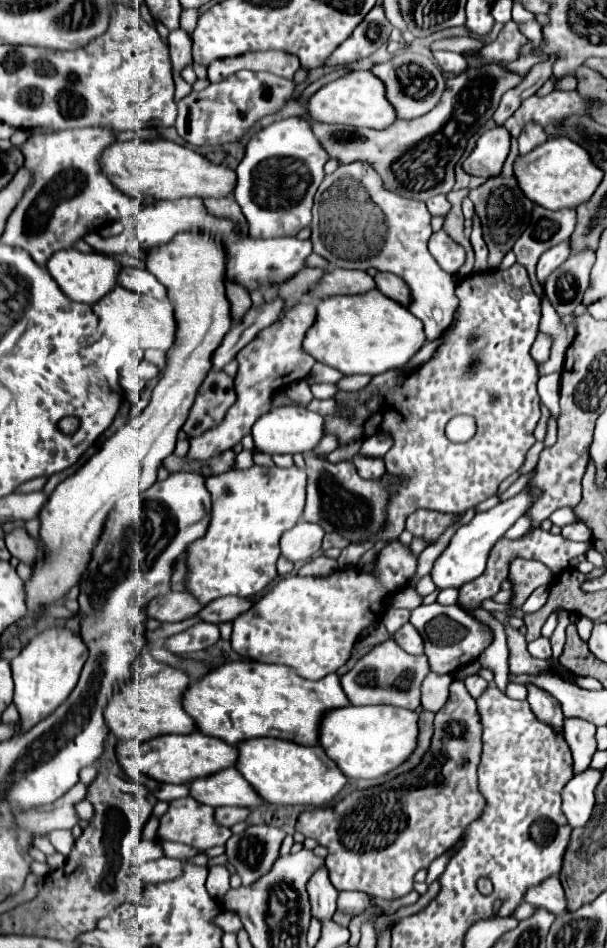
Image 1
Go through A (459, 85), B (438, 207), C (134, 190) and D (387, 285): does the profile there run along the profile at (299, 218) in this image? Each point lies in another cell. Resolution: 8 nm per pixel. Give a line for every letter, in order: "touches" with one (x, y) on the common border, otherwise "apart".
A: touches (319, 140)
B: apart
C: touches (235, 182)
D: apart

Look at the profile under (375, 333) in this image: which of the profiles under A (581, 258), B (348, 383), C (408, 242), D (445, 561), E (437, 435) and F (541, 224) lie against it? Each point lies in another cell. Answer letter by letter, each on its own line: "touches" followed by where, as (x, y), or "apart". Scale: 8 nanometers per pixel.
A: apart
B: touches (357, 374)
C: touches (419, 321)
D: apart
E: touches (385, 372)
F: apart

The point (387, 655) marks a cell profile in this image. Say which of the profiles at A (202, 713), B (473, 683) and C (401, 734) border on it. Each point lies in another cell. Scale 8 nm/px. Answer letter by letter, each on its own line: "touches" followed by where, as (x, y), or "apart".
A: touches (344, 691)
B: apart
C: touches (384, 704)

